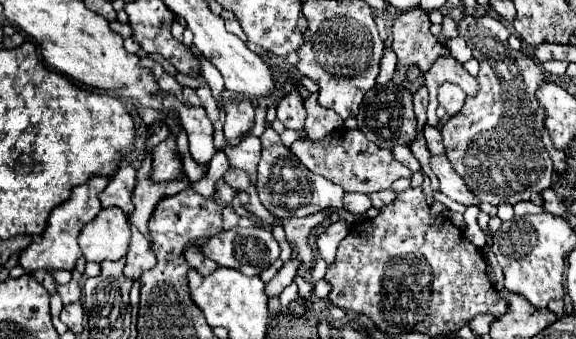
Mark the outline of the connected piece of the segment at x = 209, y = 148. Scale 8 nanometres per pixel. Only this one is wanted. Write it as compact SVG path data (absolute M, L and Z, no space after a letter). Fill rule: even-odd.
M164 95L164 107L170 109L172 113L178 111L180 123L182 123L184 131L188 133L192 159L198 165L208 167L212 155L216 153L216 147L214 147L214 127L210 123L206 111L202 107L186 107L172 95Z

